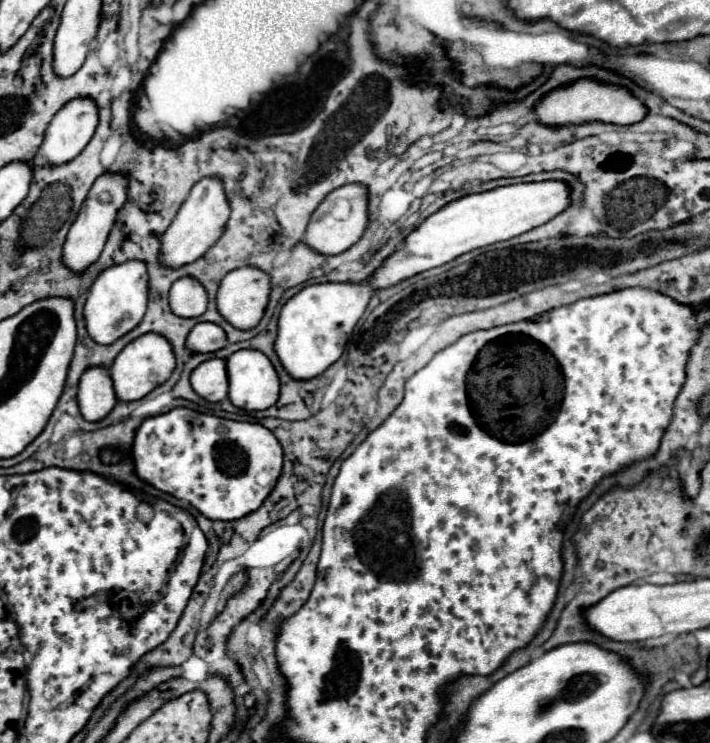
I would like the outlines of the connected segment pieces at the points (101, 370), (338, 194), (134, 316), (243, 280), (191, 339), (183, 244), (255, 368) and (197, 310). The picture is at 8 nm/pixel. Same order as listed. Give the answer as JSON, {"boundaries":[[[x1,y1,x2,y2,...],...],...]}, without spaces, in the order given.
{"boundaries":[[[93,366,85,370,79,380,79,408,85,420,97,422,105,418,113,406,117,404,117,394,113,388,113,380,105,366]],[[359,182,357,184,345,184,337,190,333,190,313,212,303,242,309,248,313,248,321,254,327,254,327,256,333,256,333,254,339,254,339,252,351,248,363,236,363,232,369,226,367,204,369,204,369,190,365,190,365,186,361,186]],[[129,260,117,266,111,266,109,270,103,270,95,284,89,290,89,298,85,302,85,324,89,336,99,344,111,344,129,330,133,330,147,308,147,296,149,296,149,274,145,270,145,262]],[[243,266,237,270,231,270,217,292,217,308,221,316,231,322,235,328,247,330,259,324,259,320,265,314,265,308,269,304,269,294,271,294,271,278,263,270,257,270,255,266]],[[199,322,187,336,187,348,191,352,217,352,225,344,225,330,213,322]],[[203,178,201,182,197,182,185,204,179,208,175,220,163,234,161,262,165,266,179,268,201,258,217,242,217,238,221,238,221,230,225,230,225,222,229,222,229,214,231,214,231,206,221,178]],[[239,350,227,358,229,400,243,410,267,410,281,390,277,372,259,350]],[[179,278,169,292,171,310,183,318,197,318,207,310,207,290,197,278]]]}

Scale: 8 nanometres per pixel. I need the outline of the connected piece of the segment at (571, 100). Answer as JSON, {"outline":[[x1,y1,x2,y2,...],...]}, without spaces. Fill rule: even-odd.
{"outline":[[579,78,571,84,563,84,549,90,541,100,535,102,533,110,537,114,537,122,549,128,579,126,579,124,589,124,589,122,629,126,629,124,641,122,649,114,649,108,637,96,633,96,625,86,603,84,593,78]]}

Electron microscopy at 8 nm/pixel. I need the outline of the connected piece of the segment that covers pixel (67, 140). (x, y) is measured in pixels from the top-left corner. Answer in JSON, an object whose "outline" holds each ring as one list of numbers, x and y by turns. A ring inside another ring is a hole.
{"outline":[[73,98,73,102,67,102,51,120,45,140,37,150,37,162,45,166,55,166,55,164,73,160,95,134,97,122,99,122,99,114,97,114,97,104,93,102,93,98]]}

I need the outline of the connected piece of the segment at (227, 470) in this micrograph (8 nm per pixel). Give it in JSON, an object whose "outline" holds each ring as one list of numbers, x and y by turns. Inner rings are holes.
{"outline":[[173,408,165,414,145,418,143,424,135,430,135,438,129,452,123,452,119,448,101,450,101,462,105,464,119,464,127,456,133,458,135,474,143,482,151,484,153,488,165,494,187,500,209,520,237,520,257,510,273,490,283,466,281,444,265,426,255,422,233,422,209,414,199,414,189,408]]}

